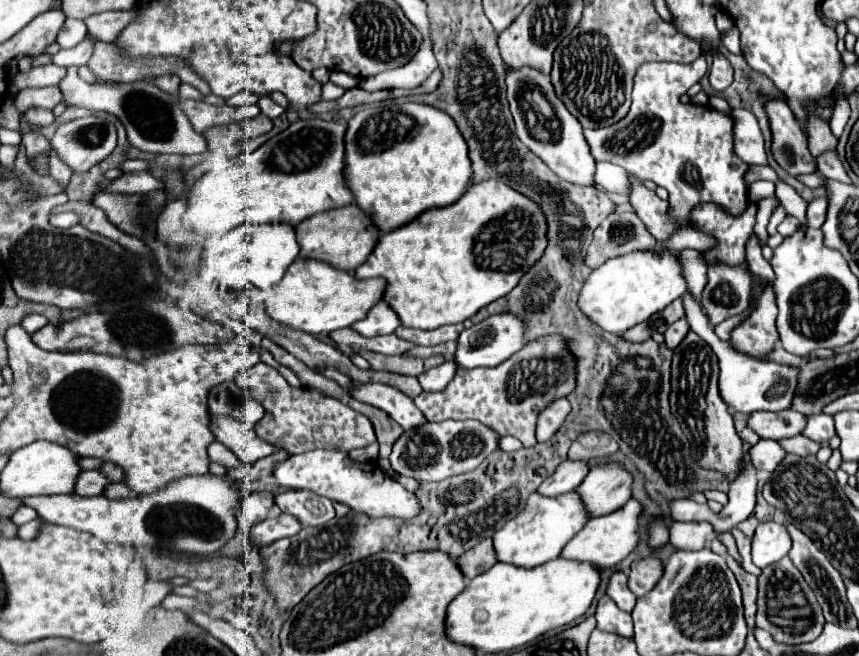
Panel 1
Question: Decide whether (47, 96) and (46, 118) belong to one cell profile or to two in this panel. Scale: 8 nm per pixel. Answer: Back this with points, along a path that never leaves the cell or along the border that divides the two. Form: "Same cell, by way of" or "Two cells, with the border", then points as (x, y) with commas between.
Two cells, with the border (24, 115), (26, 114), (26, 111), (28, 109), (31, 109), (32, 107), (41, 107), (53, 110)

